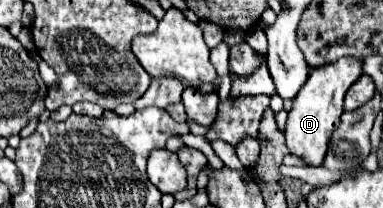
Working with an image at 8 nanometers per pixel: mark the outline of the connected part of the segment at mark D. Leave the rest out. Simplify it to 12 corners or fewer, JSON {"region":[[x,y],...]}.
{"region":[[360,57],[312,69],[286,121],[286,145],[320,167]]}

